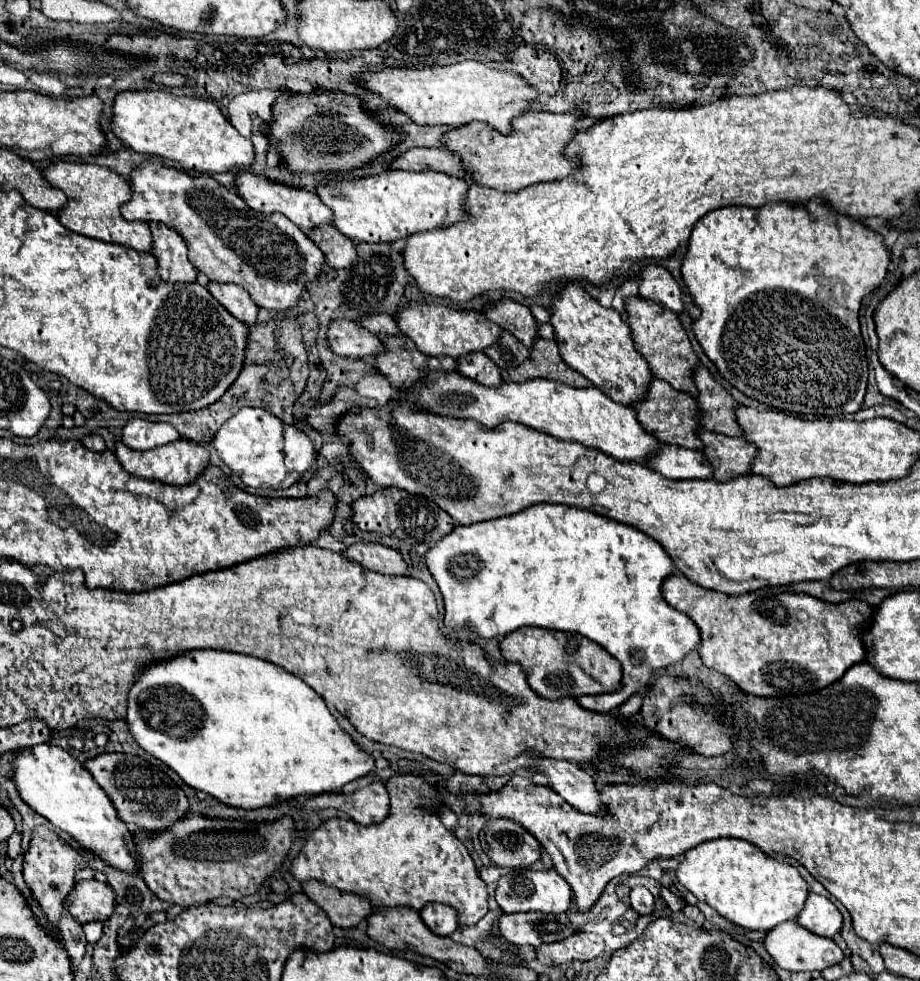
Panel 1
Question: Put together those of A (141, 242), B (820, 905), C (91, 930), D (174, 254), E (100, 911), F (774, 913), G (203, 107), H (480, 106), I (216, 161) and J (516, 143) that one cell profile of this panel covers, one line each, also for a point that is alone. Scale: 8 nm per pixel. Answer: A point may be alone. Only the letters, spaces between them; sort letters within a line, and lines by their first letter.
A
B
C
D
E
F
G I
H
J

